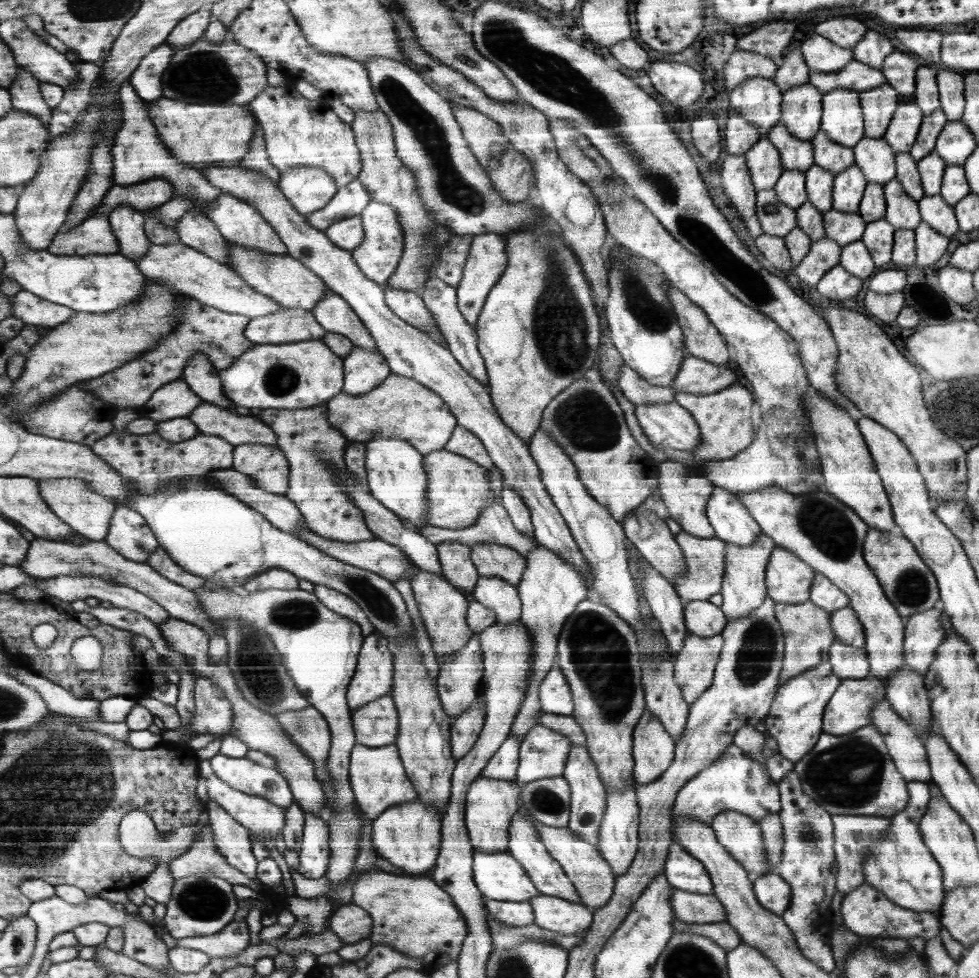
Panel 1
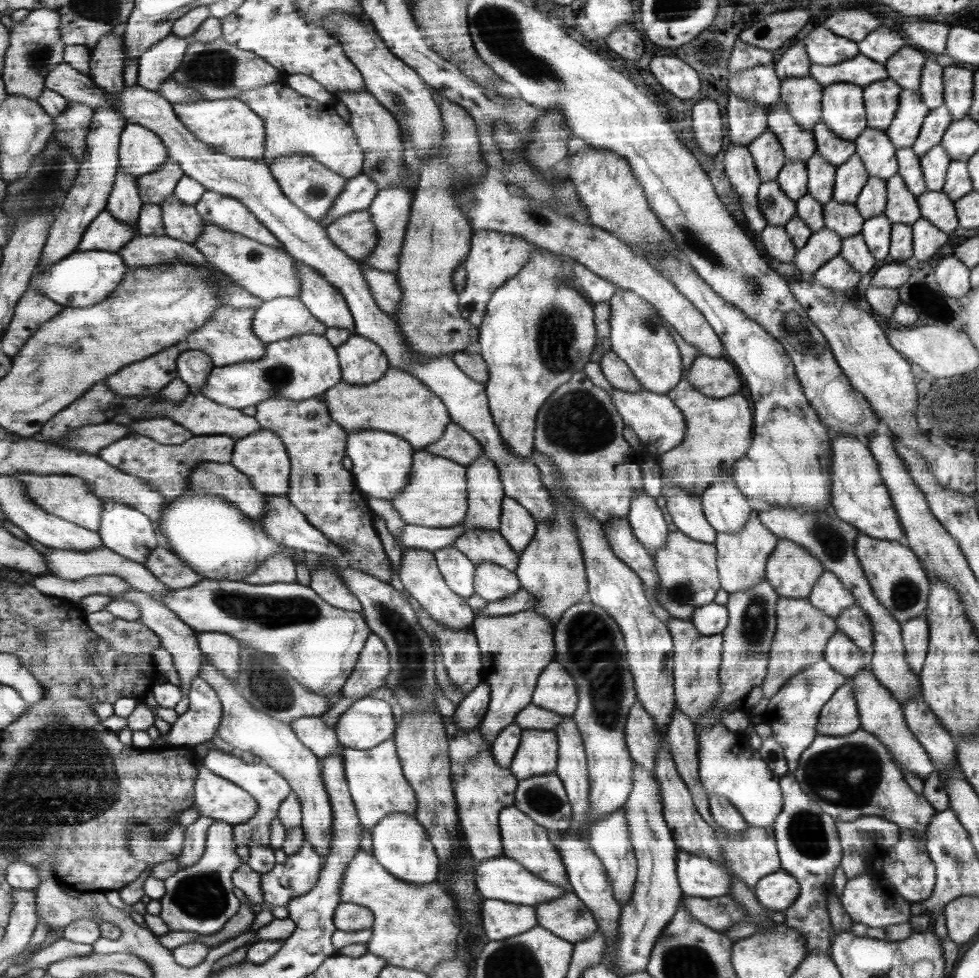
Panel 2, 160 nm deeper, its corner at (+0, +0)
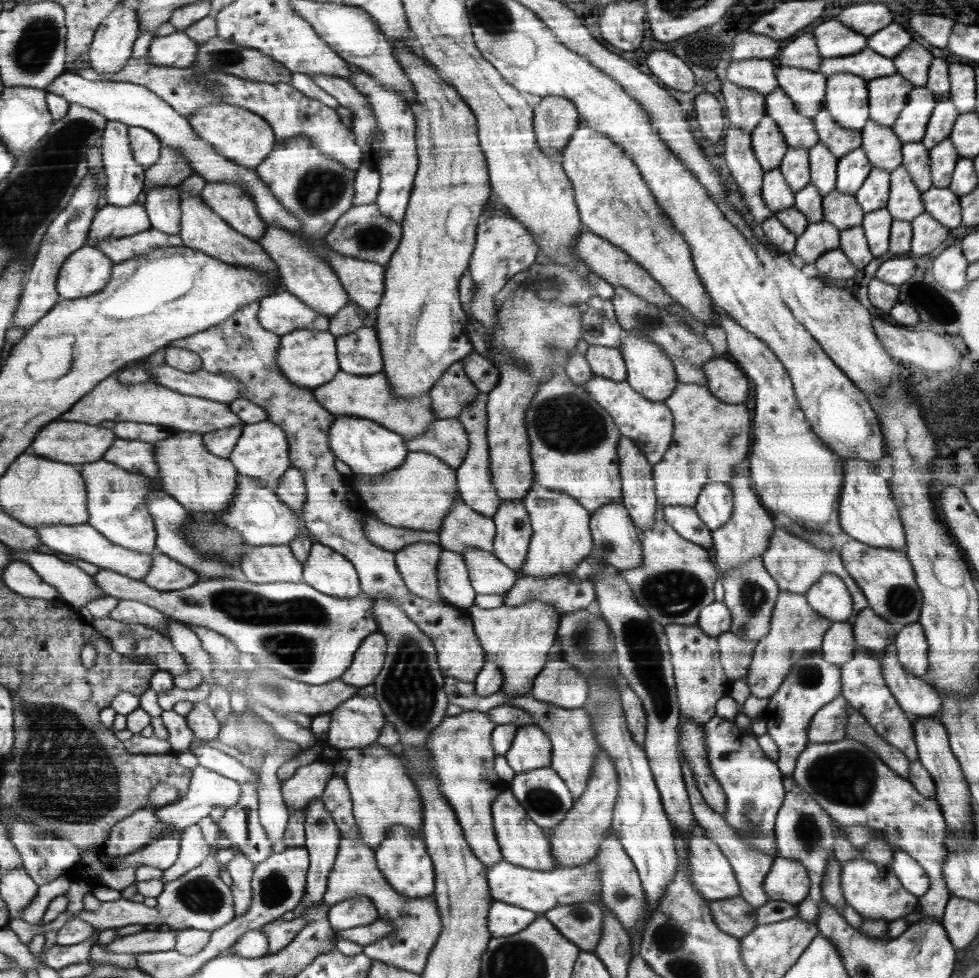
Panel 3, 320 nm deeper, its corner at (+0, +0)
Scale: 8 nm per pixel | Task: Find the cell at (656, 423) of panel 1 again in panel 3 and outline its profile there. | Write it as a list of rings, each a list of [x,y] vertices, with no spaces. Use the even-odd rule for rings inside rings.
[[[594,375],[594,378],[588,379],[583,386],[591,394],[592,399],[608,411],[608,415],[614,419],[624,436],[637,443],[639,449],[649,457],[651,465],[658,464],[662,460],[664,453],[671,448],[675,430],[674,416],[666,402],[652,402],[644,398],[625,380],[615,381]]]

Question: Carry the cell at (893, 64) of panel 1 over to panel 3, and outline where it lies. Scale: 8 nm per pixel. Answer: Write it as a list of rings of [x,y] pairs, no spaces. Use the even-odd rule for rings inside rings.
[[[910,42],[910,46],[906,46],[904,52],[900,52],[893,61],[898,74],[908,82],[915,87],[925,86],[932,62],[932,52],[922,48],[918,42]]]

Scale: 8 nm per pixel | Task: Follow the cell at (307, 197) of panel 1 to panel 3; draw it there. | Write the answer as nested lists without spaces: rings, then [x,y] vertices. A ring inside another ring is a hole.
[[[292,137],[276,144],[270,156],[255,170],[262,181],[270,186],[280,204],[302,223],[306,240],[322,240],[334,228],[335,222],[354,204],[356,171],[332,161],[306,137]]]

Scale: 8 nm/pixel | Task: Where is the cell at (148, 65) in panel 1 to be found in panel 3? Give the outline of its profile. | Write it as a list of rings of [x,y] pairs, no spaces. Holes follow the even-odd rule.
[[[174,31],[168,36],[155,36],[147,55],[155,65],[186,68],[195,62],[199,43],[184,31]]]

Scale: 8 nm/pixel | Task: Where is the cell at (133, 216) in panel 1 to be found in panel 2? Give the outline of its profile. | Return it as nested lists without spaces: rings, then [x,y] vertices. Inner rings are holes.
[[[122,167],[115,178],[106,210],[117,219],[129,225],[136,225],[142,208],[142,195],[139,193],[137,178],[125,173]]]

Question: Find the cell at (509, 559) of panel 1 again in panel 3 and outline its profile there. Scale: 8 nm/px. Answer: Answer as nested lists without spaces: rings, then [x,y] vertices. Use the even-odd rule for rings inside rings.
[[[462,497],[455,502],[438,533],[439,545],[443,550],[461,554],[464,549],[472,547],[494,554],[497,534],[494,518],[472,510]]]

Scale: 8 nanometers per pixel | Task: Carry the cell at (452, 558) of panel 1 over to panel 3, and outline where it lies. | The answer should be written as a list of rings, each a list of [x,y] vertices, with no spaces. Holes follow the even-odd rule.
[[[443,550],[439,557],[438,579],[444,599],[466,610],[475,604],[477,592],[471,585],[470,570],[462,554]]]

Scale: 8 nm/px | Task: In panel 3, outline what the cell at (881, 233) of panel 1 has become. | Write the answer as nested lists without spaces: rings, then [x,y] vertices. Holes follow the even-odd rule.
[[[887,208],[864,213],[861,227],[874,258],[884,254],[889,247],[893,218]]]

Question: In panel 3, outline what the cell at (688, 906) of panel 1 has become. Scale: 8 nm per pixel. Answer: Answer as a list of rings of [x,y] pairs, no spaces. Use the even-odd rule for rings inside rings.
[[[734,896],[722,900],[710,900],[711,913],[715,922],[725,933],[741,939],[750,934],[756,924],[757,908],[742,897]]]

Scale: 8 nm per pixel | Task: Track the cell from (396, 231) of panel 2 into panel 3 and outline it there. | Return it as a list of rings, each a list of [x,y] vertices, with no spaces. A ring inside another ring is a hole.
[[[350,63],[348,65],[350,65],[352,70],[352,76],[347,79],[354,83],[370,99],[371,106],[374,107],[378,119],[378,125],[383,131],[383,160],[380,161],[380,166],[377,168],[382,184],[380,185],[379,196],[375,203],[384,216],[401,224],[406,216],[411,193],[414,192],[415,177],[418,176],[419,170],[418,142],[416,141],[415,126],[417,121],[416,109],[413,108],[414,106],[410,106],[409,102],[406,102],[399,92],[382,86],[367,71]]]

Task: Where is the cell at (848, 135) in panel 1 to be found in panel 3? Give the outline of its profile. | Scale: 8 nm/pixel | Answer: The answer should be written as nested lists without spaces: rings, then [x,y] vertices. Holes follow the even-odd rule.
[[[852,73],[828,77],[824,108],[829,110],[838,126],[861,131],[869,121],[867,80]]]

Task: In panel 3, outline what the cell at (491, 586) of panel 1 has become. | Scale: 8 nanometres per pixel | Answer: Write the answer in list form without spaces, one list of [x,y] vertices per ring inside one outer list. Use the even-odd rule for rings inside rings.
[[[470,547],[461,554],[470,570],[471,585],[477,594],[502,594],[514,588],[518,580],[516,570],[500,562],[491,552]]]

